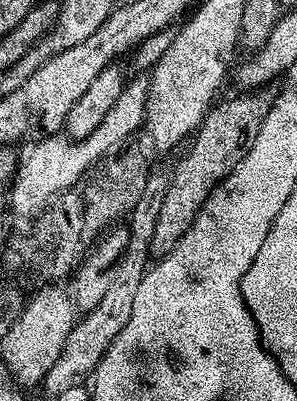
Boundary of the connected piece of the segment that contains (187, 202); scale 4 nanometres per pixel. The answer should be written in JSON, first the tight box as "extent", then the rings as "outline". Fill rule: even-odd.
{"extent":[153,85,277,253],"outline":[[[271,85],[256,87],[244,90],[242,92],[244,95],[235,95],[232,99],[222,100],[220,98],[208,111],[199,130],[190,140],[189,146],[191,148],[184,153],[183,160],[171,171],[169,189],[165,193],[165,202],[161,204],[161,215],[157,217],[157,227],[153,240],[154,250],[156,247],[159,253],[166,253],[174,247],[176,241],[191,228],[201,205],[206,201],[211,190],[229,173],[233,173],[233,169],[237,169],[237,165],[245,157],[245,153],[249,153],[253,141],[257,141],[257,133],[261,133],[261,125],[265,125],[265,117],[269,117],[269,109],[277,94],[276,88],[273,88],[274,86]]]}

